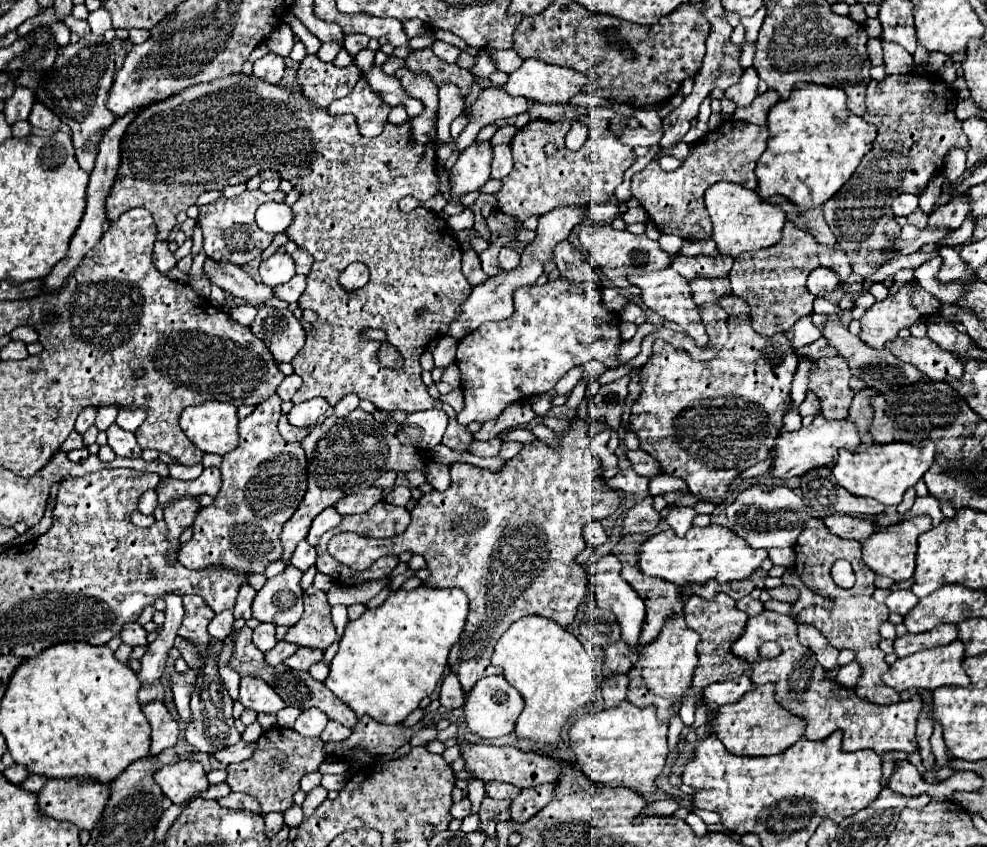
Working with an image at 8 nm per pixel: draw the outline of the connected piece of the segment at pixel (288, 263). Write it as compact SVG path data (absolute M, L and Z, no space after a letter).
M276 252L268 260L260 262L260 278L270 288L286 284L294 274L294 260L290 258L290 254Z

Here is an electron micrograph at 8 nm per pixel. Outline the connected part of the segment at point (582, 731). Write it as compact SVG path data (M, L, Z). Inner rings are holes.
M622 702L612 710L588 712L580 716L570 728L570 746L578 756L582 772L594 782L604 786L626 786L638 794L656 790L656 776L664 768L668 754L666 746L668 724L656 716L656 706L638 708Z

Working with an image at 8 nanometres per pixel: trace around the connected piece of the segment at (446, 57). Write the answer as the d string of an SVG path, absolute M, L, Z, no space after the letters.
M436 40L436 42L432 44L432 52L434 52L440 60L454 64L456 58L458 58L458 54L460 54L460 48L456 48L456 46L452 46L452 44L446 44L446 42L442 42L442 40Z

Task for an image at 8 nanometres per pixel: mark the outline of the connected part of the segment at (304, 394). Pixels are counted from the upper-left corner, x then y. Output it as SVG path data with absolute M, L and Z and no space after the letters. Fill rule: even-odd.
M232 74L228 78L190 86L180 94L156 102L156 106L148 106L136 116L122 138L122 162L106 200L106 214L108 220L116 220L130 208L146 208L158 226L158 240L166 240L176 224L176 214L196 204L202 192L224 190L224 186L248 182L262 170L278 170L284 180L290 180L294 188L302 192L300 200L294 204L294 218L288 228L288 236L298 244L298 248L304 248L314 256L314 264L308 274L308 288L300 296L298 304L302 310L310 308L318 314L312 330L308 330L306 344L292 360L294 372L304 380L292 396L292 402L300 404L322 396L330 402L330 406L336 406L336 402L340 402L346 394L354 392L358 398L370 400L378 410L388 412L402 410L412 414L416 410L442 408L450 416L442 444L456 452L466 452L472 442L472 434L456 422L452 406L430 398L428 386L420 380L422 368L418 364L424 348L432 340L448 334L448 326L460 318L460 306L470 296L472 286L460 270L462 248L442 216L436 216L422 206L412 212L402 212L398 208L398 202L404 196L414 196L416 200L426 202L438 194L436 148L436 140L420 144L410 138L410 120L402 124L386 122L380 136L364 138L350 114L332 118L326 110L318 110L308 104L298 92L272 86L256 76ZM350 262L364 262L370 268L370 282L360 290L346 292L338 278ZM364 328L386 332L386 340L404 356L402 370L386 370L378 364L376 352L380 342L360 340L360 332Z

